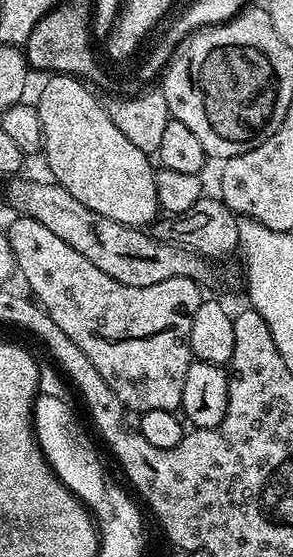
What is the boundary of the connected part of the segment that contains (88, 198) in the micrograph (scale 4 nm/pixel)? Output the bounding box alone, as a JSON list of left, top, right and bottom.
[37,75,160,227]

